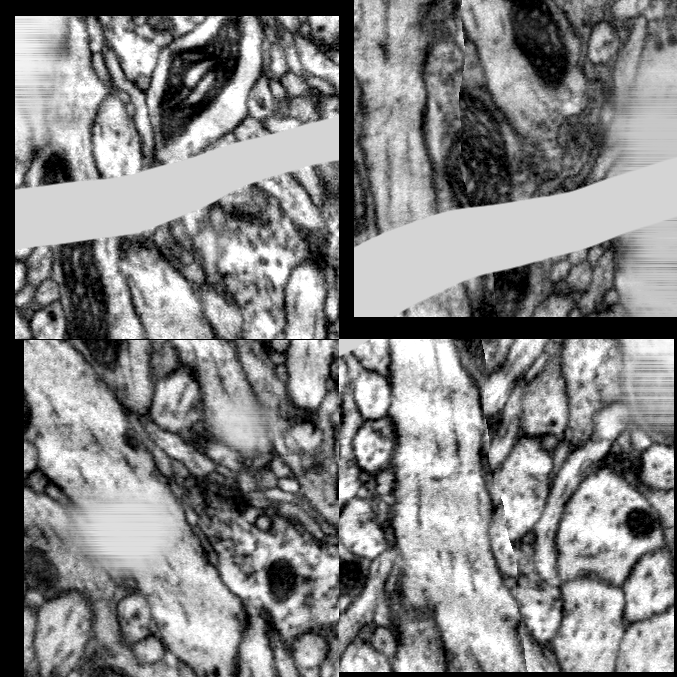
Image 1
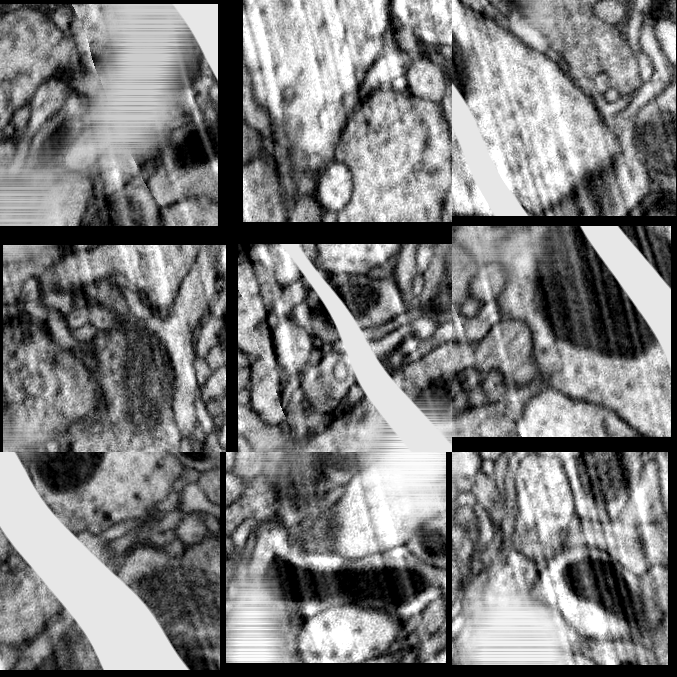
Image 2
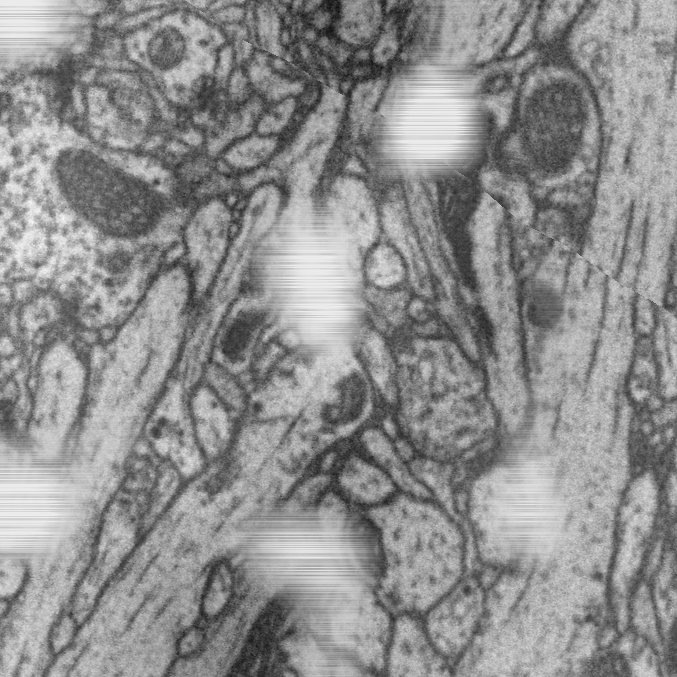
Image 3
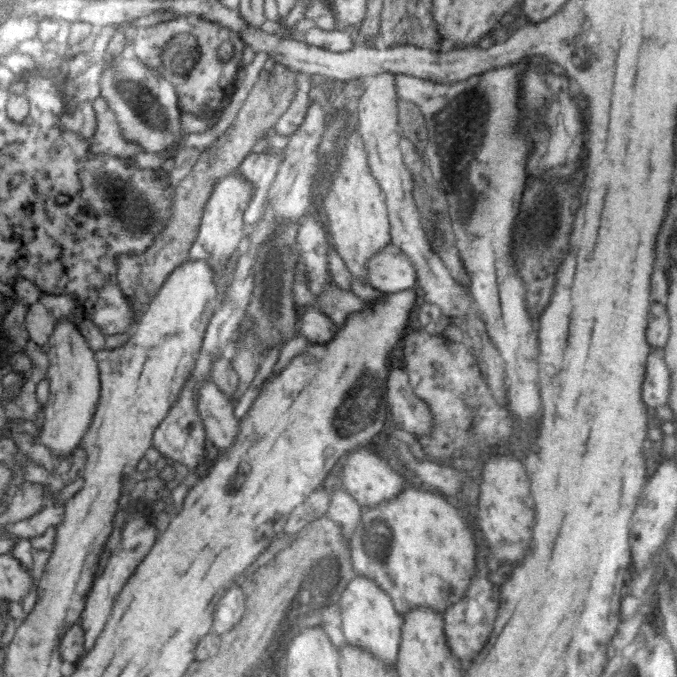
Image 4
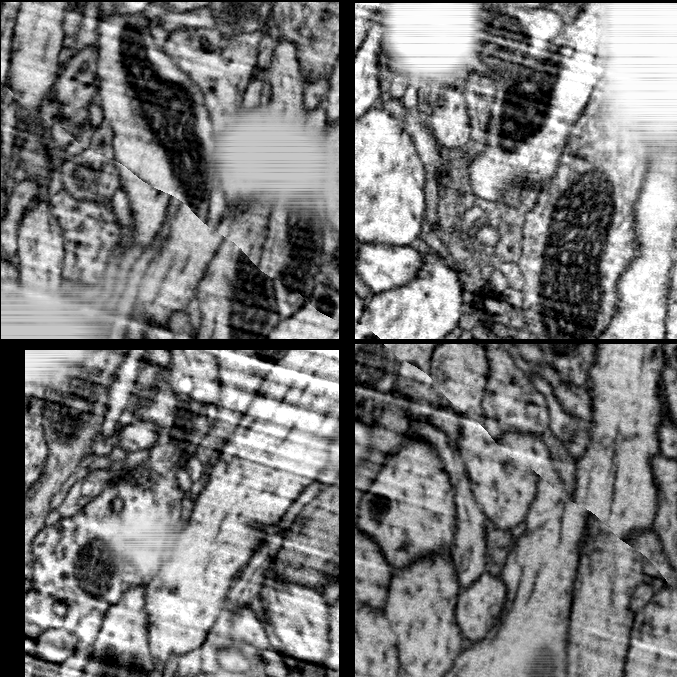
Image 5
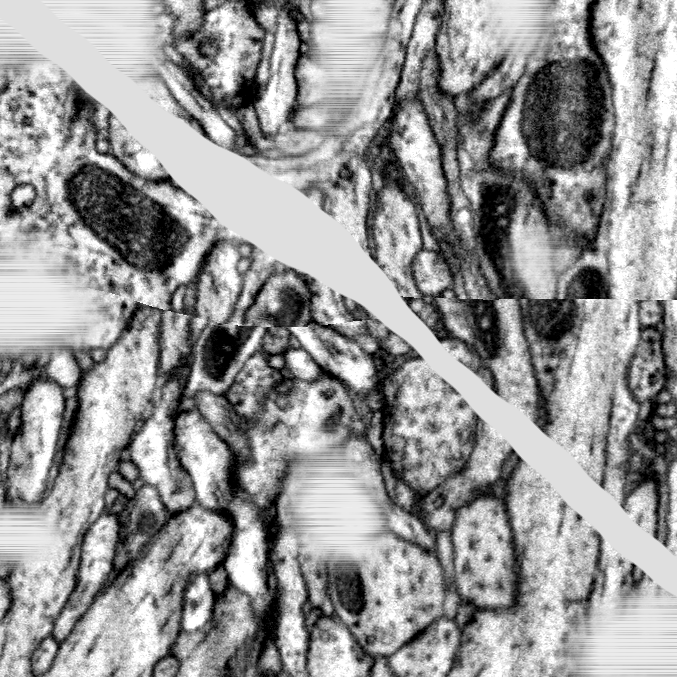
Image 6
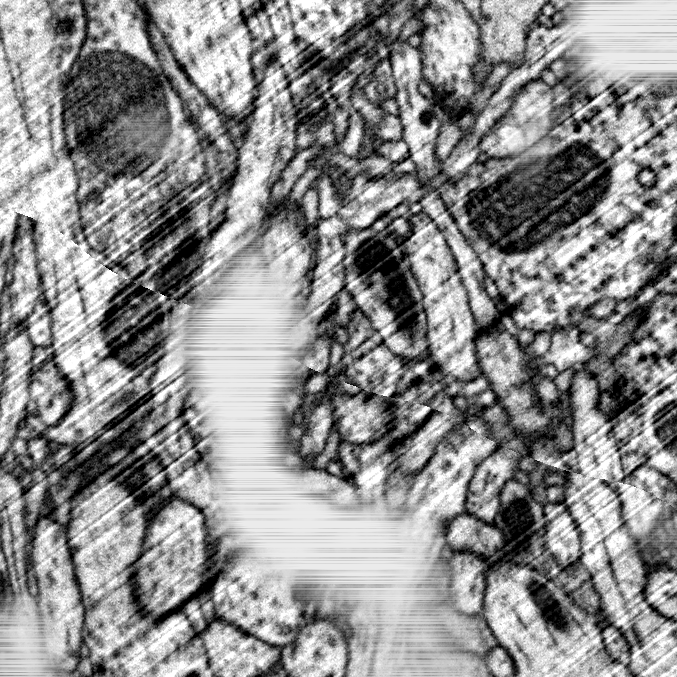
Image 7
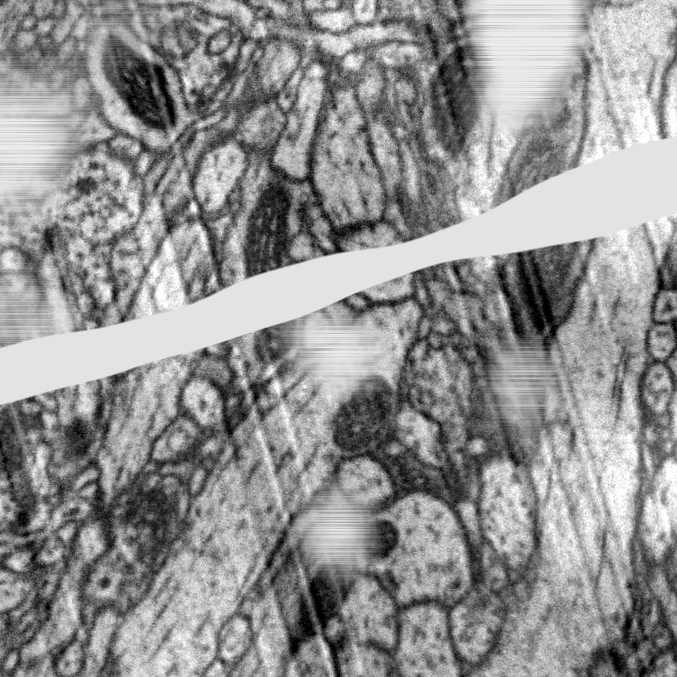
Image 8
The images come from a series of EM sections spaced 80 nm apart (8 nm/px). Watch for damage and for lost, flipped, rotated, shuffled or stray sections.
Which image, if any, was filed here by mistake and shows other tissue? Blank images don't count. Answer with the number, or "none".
2

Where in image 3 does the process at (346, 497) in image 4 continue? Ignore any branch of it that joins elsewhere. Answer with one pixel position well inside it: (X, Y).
(331, 512)

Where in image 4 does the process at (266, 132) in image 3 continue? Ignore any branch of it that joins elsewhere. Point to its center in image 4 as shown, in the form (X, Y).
(293, 116)

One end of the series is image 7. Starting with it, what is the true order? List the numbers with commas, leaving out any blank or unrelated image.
7, 6, 3, 4, 8, 1, 5

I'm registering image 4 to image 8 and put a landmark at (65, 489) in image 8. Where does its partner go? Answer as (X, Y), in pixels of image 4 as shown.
(59, 467)

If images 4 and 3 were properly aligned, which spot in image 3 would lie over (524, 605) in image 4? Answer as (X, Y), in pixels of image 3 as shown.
(511, 597)

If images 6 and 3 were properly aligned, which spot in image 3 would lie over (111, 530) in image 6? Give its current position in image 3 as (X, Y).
(131, 506)

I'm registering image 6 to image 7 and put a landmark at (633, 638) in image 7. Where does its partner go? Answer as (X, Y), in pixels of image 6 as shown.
(28, 646)

